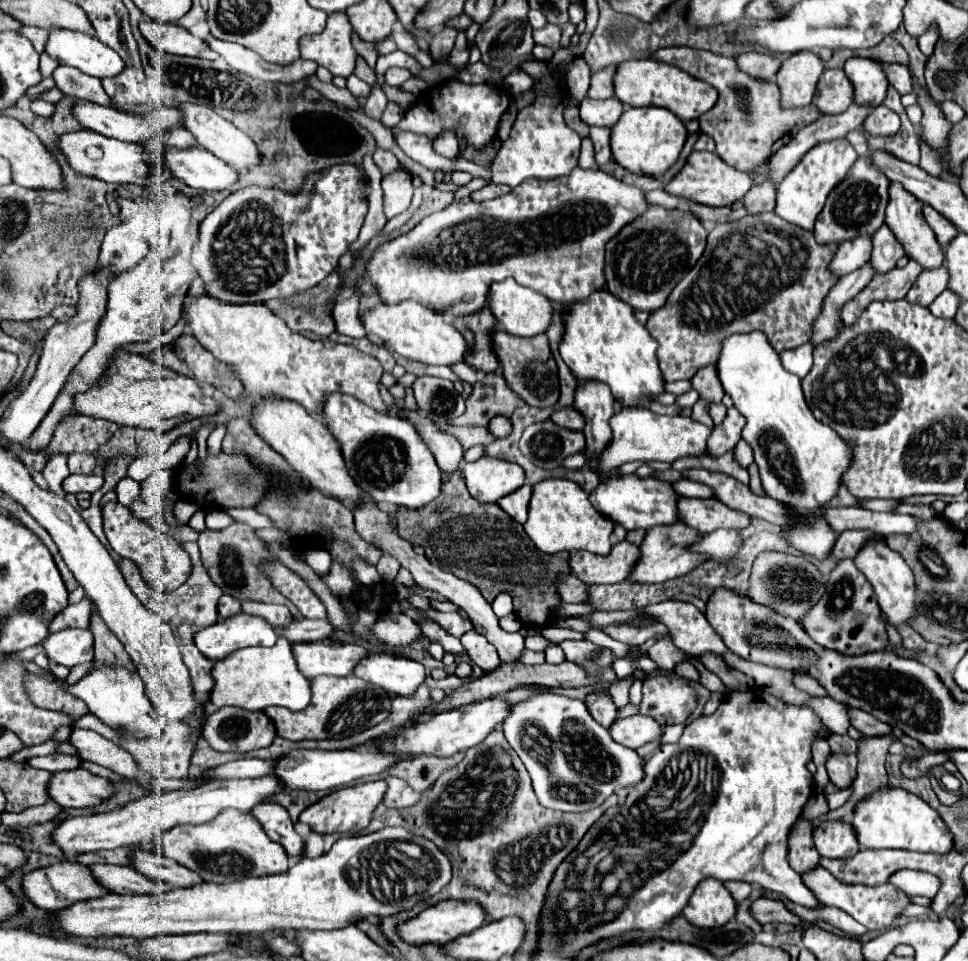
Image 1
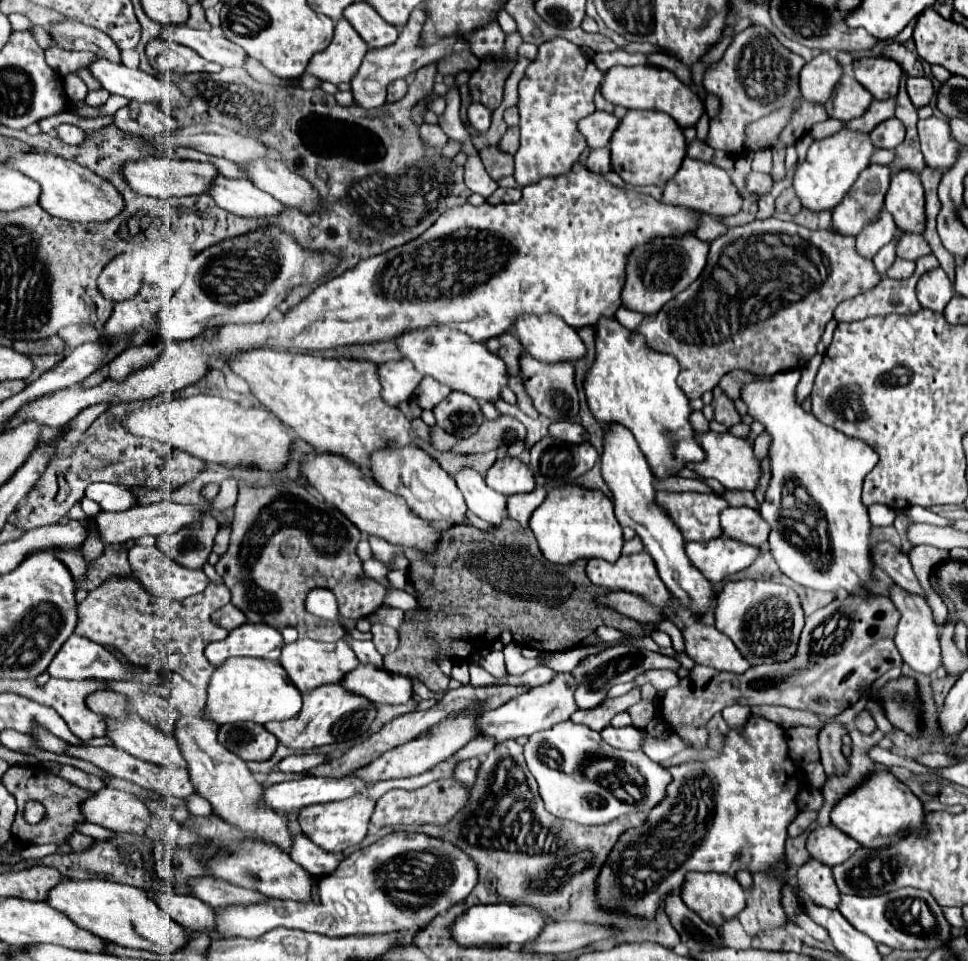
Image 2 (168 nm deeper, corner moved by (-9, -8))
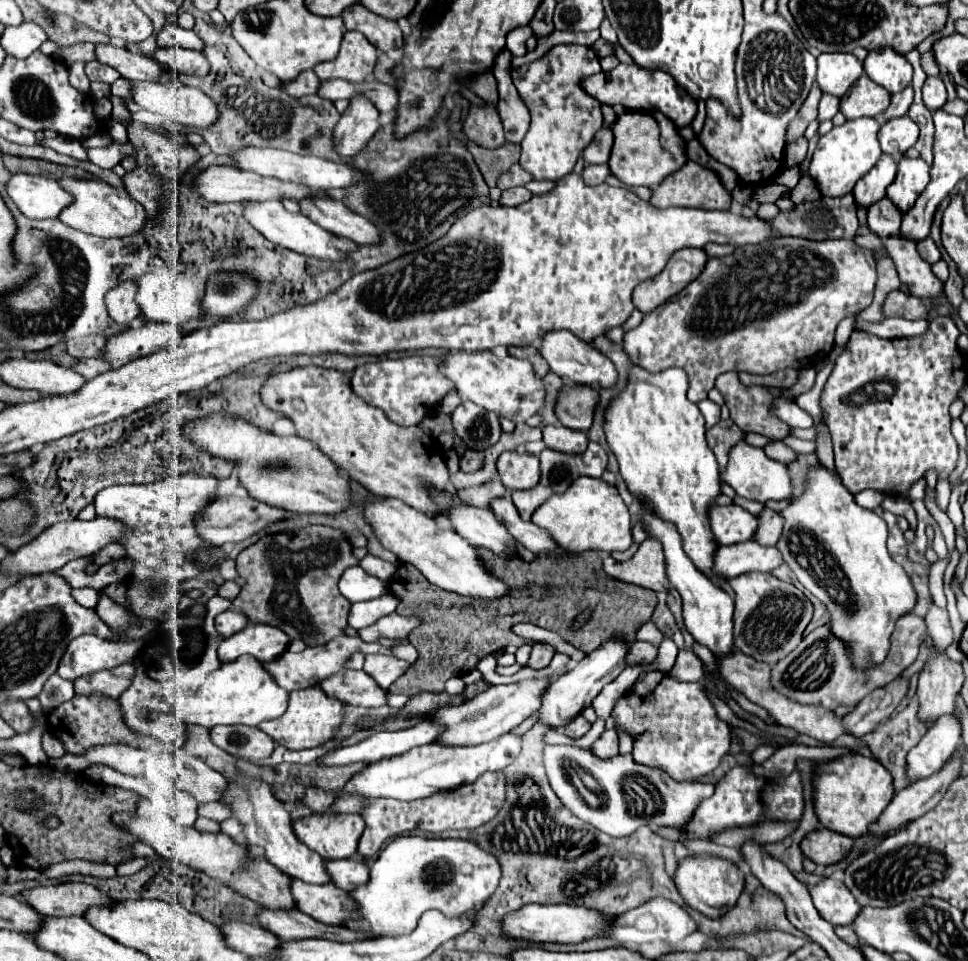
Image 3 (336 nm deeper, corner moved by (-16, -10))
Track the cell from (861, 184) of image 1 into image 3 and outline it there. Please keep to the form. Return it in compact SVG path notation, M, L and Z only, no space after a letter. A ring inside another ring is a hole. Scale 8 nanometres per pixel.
M882 154L882 158L876 162L876 166L856 182L856 186L854 186L856 206L868 208L868 206L872 206L872 202L878 202L880 198L884 198L886 188L896 178L896 172L898 172L898 166L896 166L894 158L888 154Z

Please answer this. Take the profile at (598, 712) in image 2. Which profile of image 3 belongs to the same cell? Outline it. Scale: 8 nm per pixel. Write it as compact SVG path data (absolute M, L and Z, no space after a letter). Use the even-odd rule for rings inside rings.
M576 716L576 718L572 718L572 720L566 724L564 734L576 740L576 738L582 738L590 728L592 728L592 724L590 724L584 716Z

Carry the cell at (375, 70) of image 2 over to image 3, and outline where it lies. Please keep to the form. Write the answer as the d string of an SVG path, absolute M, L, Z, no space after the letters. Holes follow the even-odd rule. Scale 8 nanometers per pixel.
M356 96L350 100L350 106L342 114L334 136L336 136L336 148L342 156L354 156L358 154L366 142L376 134L380 128L380 112L368 98Z

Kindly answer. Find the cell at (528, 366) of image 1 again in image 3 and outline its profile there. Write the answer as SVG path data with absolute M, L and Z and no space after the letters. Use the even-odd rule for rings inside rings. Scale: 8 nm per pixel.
M566 384L556 396L556 418L566 428L588 432L588 428L592 426L596 402L598 392L594 388Z

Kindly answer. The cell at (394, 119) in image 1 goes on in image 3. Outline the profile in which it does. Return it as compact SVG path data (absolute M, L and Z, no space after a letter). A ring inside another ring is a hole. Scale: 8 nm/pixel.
M484 102L482 106L470 106L466 120L462 122L464 134L484 148L498 148L504 144L504 130L496 104Z

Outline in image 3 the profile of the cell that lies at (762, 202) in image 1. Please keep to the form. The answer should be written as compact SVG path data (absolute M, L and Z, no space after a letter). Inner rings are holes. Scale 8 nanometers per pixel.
M804 174L804 176L800 178L800 182L790 190L790 200L792 200L794 204L810 202L810 200L816 200L816 198L820 198L820 196L822 196L822 194L818 192L814 180L812 180L808 174Z

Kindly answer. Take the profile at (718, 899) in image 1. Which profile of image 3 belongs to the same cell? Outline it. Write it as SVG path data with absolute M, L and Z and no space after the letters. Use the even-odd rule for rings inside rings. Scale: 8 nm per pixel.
M684 858L678 862L678 870L676 870L676 878L674 878L684 902L702 912L708 918L722 918L740 898L742 890L744 890L744 872L722 858Z

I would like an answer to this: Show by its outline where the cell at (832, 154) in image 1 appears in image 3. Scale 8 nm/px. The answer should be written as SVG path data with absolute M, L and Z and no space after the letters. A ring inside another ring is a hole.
M856 118L846 120L842 126L832 128L828 134L824 134L818 140L818 146L814 150L808 174L818 184L818 190L822 196L844 196L852 192L854 184L874 168L874 164L880 160L882 150L878 144L878 128L880 124L874 118Z

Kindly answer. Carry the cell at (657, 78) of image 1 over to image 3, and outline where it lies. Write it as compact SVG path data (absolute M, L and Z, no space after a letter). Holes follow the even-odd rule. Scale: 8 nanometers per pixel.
M618 64L610 72L600 72L600 74L584 78L582 88L590 96L600 100L600 104L608 104L608 106L622 104L628 110L642 110L642 112L658 110L664 116L668 116L678 128L688 126L698 112L696 110L696 100L692 96L688 96L686 90L682 90L682 86L670 74L666 74L662 70L646 70L646 68L640 68L640 66Z

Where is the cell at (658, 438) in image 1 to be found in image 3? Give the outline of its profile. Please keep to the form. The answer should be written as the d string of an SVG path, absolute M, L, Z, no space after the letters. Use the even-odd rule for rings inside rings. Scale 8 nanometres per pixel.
M744 440L740 444L732 446L732 450L728 454L728 466L722 472L722 480L726 484L730 484L738 496L744 496L748 500L756 500L762 504L766 500L782 500L782 498L790 496L790 476L786 472L786 466L778 460L768 458L762 448L750 446Z

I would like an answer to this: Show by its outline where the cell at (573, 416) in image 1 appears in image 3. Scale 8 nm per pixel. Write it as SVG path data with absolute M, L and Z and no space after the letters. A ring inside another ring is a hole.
M544 426L542 432L544 432L546 448L552 448L552 450L582 454L588 446L588 436L578 430L570 430L564 426Z

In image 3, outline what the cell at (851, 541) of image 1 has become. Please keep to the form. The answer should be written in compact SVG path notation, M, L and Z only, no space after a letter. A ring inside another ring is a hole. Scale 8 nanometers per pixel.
M932 602L924 620L926 620L926 626L928 626L928 634L932 636L936 648L944 652L946 646L952 644L952 626L950 626L948 610L946 608L938 608Z

